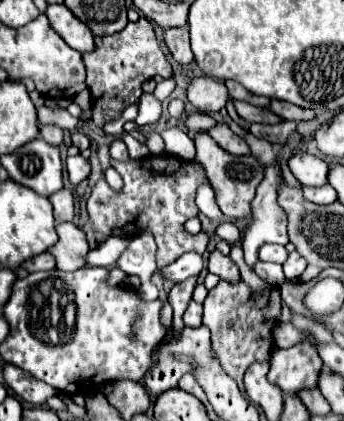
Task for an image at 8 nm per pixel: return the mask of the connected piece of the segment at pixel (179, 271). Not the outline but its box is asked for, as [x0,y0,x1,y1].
[158,252,202,284]

